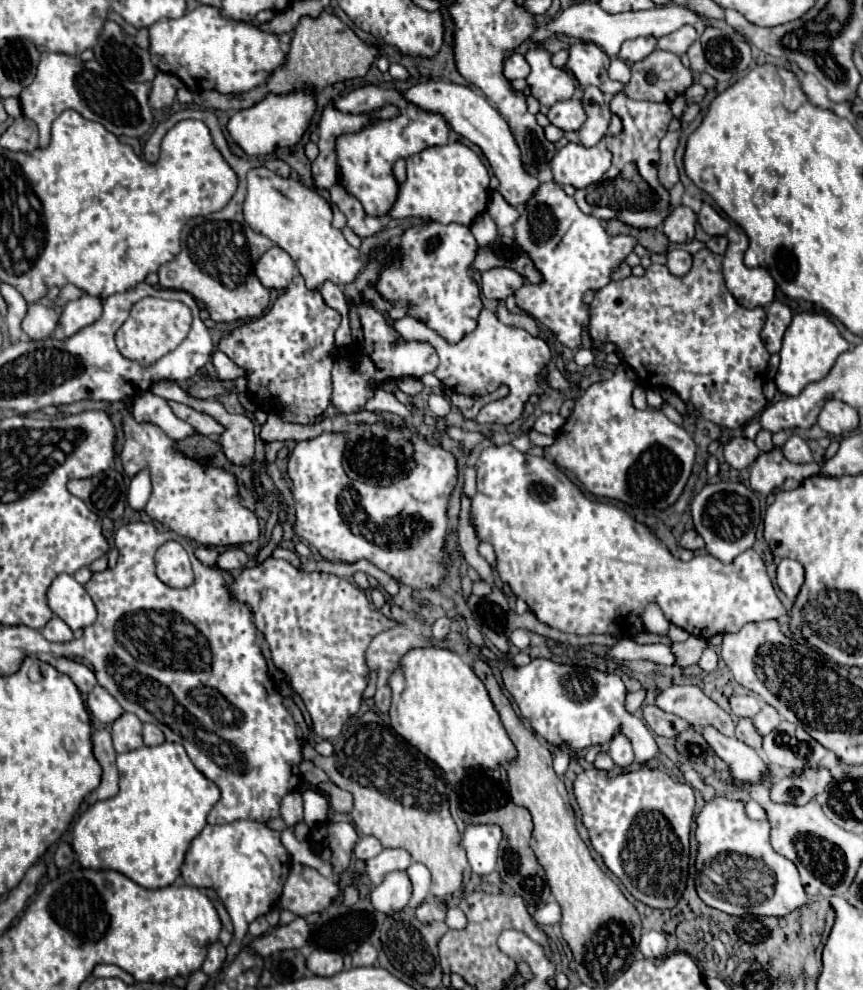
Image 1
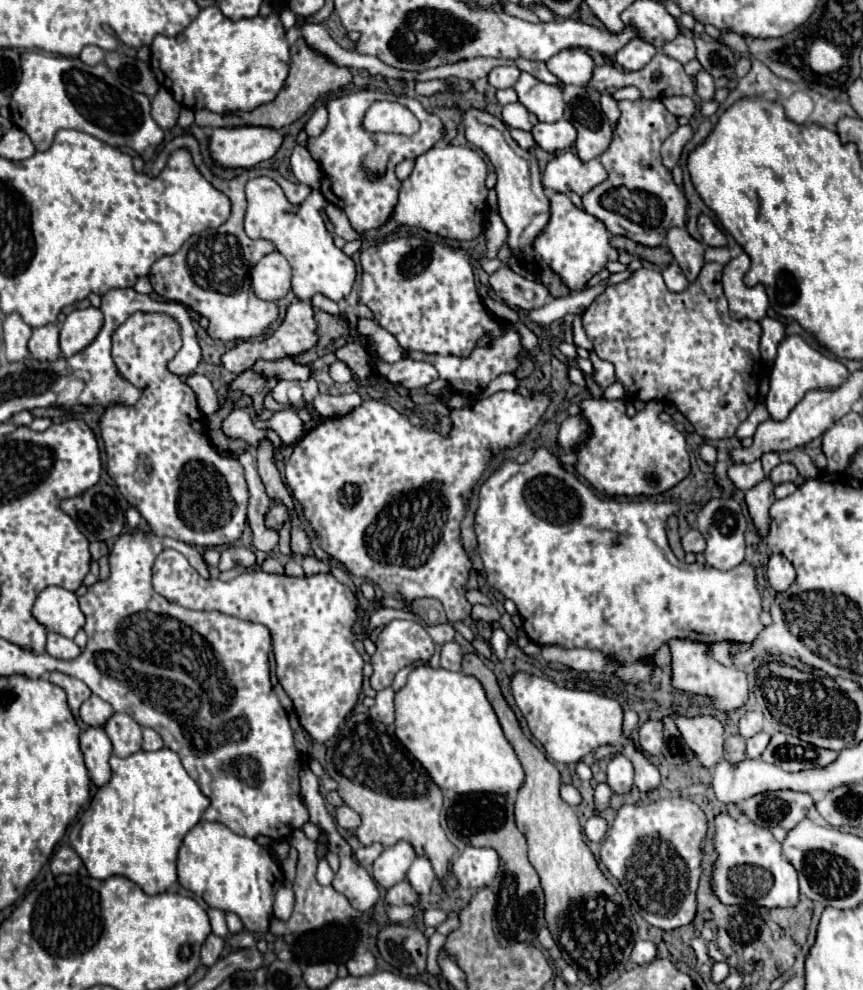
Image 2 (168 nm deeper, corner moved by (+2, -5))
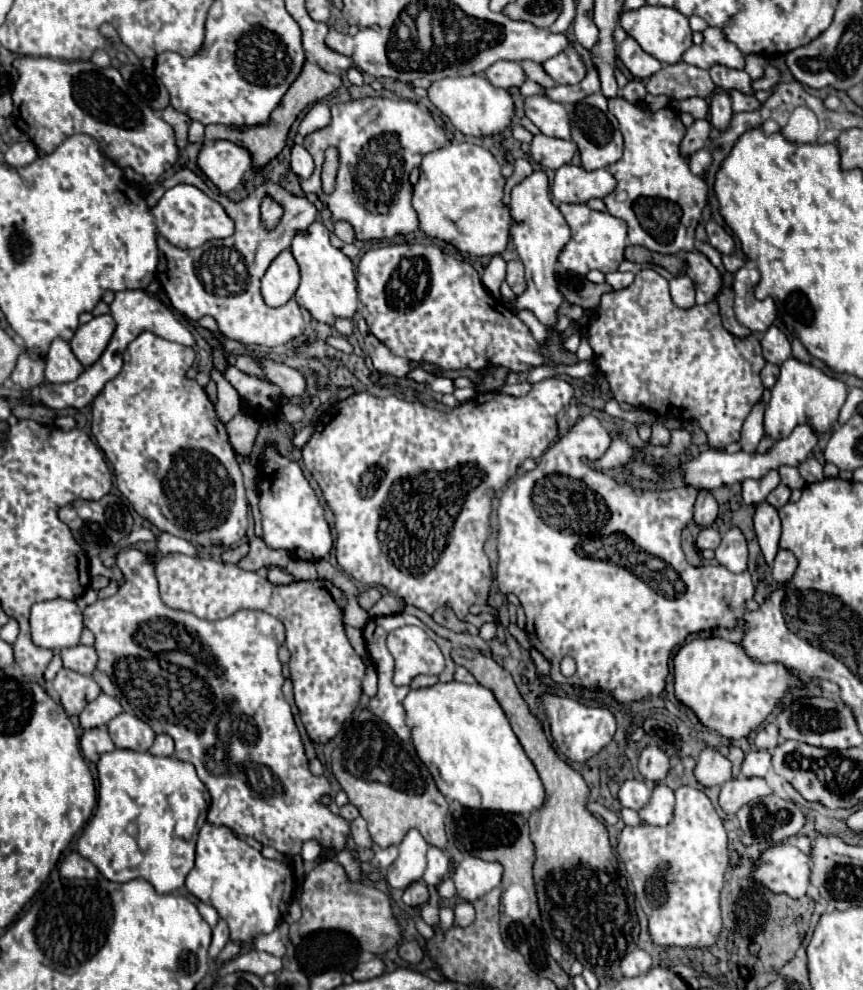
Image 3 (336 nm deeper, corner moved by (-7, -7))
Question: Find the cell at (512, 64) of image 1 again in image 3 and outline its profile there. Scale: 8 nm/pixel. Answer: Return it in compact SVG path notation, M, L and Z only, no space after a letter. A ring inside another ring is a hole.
M499 60L493 66L489 66L485 70L487 80L497 86L497 88L513 88L513 86L521 86L525 82L525 72L521 68L519 62L507 62L507 60Z

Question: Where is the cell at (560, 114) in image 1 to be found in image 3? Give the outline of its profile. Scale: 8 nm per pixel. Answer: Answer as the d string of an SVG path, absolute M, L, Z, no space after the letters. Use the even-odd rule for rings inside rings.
M537 134L531 142L531 160L541 164L543 170L557 170L571 162L577 146L573 140L559 140Z

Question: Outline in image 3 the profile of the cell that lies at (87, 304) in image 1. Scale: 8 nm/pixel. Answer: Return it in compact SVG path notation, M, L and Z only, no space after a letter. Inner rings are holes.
M109 314L95 316L91 322L79 326L73 340L69 342L71 350L79 358L79 362L85 368L89 368L101 358L113 332L115 332L115 320Z

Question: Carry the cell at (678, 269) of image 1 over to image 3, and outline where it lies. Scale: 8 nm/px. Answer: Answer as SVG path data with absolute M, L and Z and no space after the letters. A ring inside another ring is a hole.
M675 276L671 282L671 298L679 308L695 306L695 286L689 276Z

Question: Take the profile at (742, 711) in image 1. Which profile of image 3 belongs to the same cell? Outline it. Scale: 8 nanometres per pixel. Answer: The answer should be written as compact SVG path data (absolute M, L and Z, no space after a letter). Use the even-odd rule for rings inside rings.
M765 724L763 728L757 730L755 746L759 750L773 750L779 744L779 728L775 724Z

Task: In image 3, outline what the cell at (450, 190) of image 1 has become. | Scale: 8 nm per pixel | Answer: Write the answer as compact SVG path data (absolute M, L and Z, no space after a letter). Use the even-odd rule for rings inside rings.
M469 142L447 144L435 152L425 154L419 169L421 175L413 192L413 208L417 210L421 230L427 236L449 242L457 250L467 252L471 256L495 256L507 248L513 218L509 206L503 204L505 176L501 174L501 166L489 150Z

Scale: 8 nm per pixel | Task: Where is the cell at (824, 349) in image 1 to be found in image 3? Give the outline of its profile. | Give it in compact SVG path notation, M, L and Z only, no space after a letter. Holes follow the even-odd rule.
M789 358L781 364L779 380L771 388L771 400L765 410L765 436L779 440L785 434L791 434L793 428L799 424L809 424L817 434L825 434L835 426L845 398L847 386L841 380L823 374L811 364Z

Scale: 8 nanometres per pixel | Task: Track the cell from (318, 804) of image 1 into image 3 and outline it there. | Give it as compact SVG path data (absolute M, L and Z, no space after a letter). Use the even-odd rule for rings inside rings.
M309 840L309 842L305 842L305 844L303 844L303 850L301 850L301 858L303 858L305 862L313 862L313 860L315 860L319 854L321 854L321 846L319 846L317 842Z

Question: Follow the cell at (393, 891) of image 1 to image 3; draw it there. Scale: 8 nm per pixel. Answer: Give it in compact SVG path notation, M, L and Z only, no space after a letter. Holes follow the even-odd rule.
M423 880L413 882L413 884L403 892L403 902L405 902L407 906L417 908L417 906L425 904L427 900L429 900L429 890L427 890L427 886L425 886Z

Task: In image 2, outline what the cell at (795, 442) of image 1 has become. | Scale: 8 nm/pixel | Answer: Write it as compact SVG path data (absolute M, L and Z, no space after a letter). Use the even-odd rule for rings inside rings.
M780 462L772 472L770 472L770 478L774 484L780 484L780 482L794 482L798 478L798 470L794 464L790 462Z

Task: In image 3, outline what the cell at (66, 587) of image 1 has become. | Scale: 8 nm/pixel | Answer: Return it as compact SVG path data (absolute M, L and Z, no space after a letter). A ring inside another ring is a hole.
M47 600L31 608L33 644L47 650L63 650L79 644L83 614L73 600Z

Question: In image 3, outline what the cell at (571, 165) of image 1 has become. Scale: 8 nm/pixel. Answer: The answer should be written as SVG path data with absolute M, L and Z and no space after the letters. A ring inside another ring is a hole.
M565 164L557 170L551 194L559 202L585 204L591 198L605 198L615 190L615 178L609 170L585 172L581 166Z

